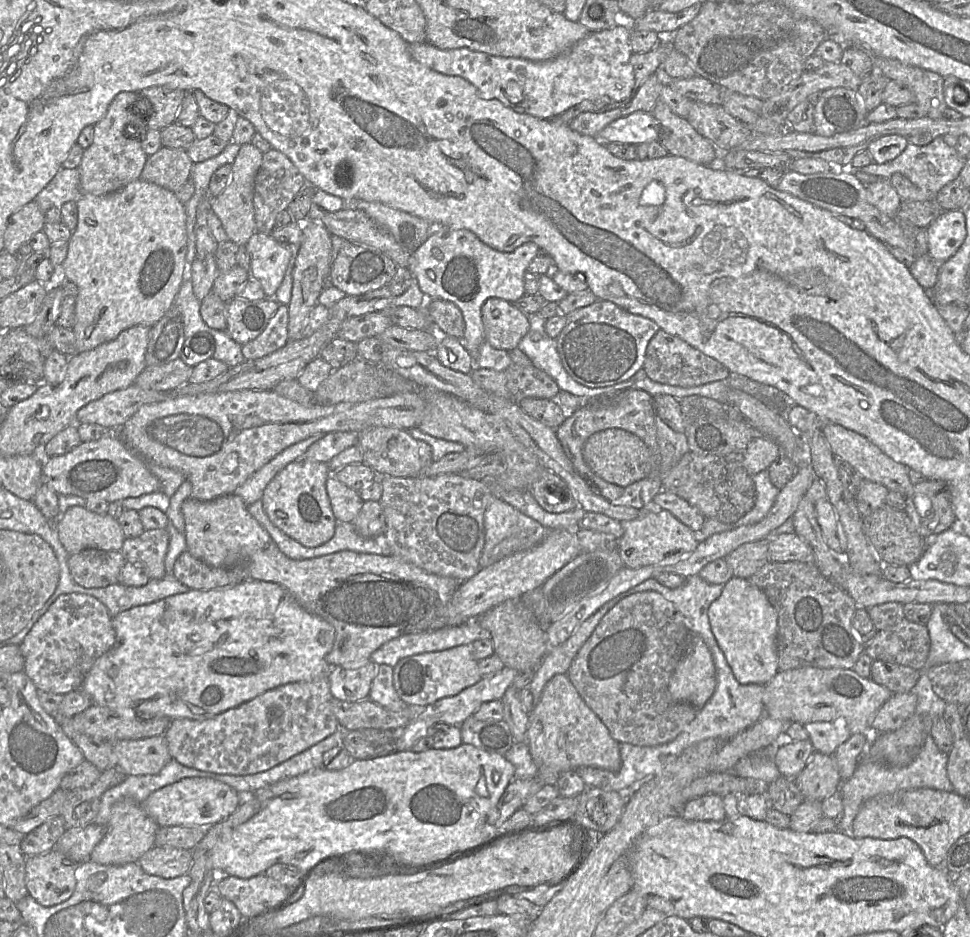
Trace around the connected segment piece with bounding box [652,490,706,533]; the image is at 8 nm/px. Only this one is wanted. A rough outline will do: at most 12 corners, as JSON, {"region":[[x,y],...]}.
{"region":[[664,490],[652,507],[671,512],[699,533],[706,519],[686,500]]}

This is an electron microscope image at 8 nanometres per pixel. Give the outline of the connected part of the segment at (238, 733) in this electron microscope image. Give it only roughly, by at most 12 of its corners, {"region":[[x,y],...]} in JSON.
{"region":[[327,676],[173,719],[172,759],[256,774],[339,730]]}

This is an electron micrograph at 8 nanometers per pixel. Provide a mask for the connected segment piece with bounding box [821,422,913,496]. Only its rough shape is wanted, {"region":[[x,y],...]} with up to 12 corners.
{"region":[[830,422],[821,431],[834,456],[864,479],[904,496],[909,468],[863,435]]}

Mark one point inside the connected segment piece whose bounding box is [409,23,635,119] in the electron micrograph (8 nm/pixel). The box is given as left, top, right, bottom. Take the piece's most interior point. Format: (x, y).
(597, 68)

